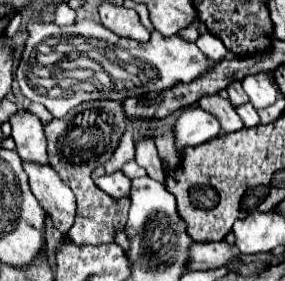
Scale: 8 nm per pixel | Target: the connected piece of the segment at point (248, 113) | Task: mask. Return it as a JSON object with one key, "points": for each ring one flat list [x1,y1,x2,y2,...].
{"points":[[245,103,245,105,237,107,237,113,243,119,245,127,255,127,255,125,261,123,261,119,259,119,259,115,257,115,257,111,255,111,255,107,251,103]]}

